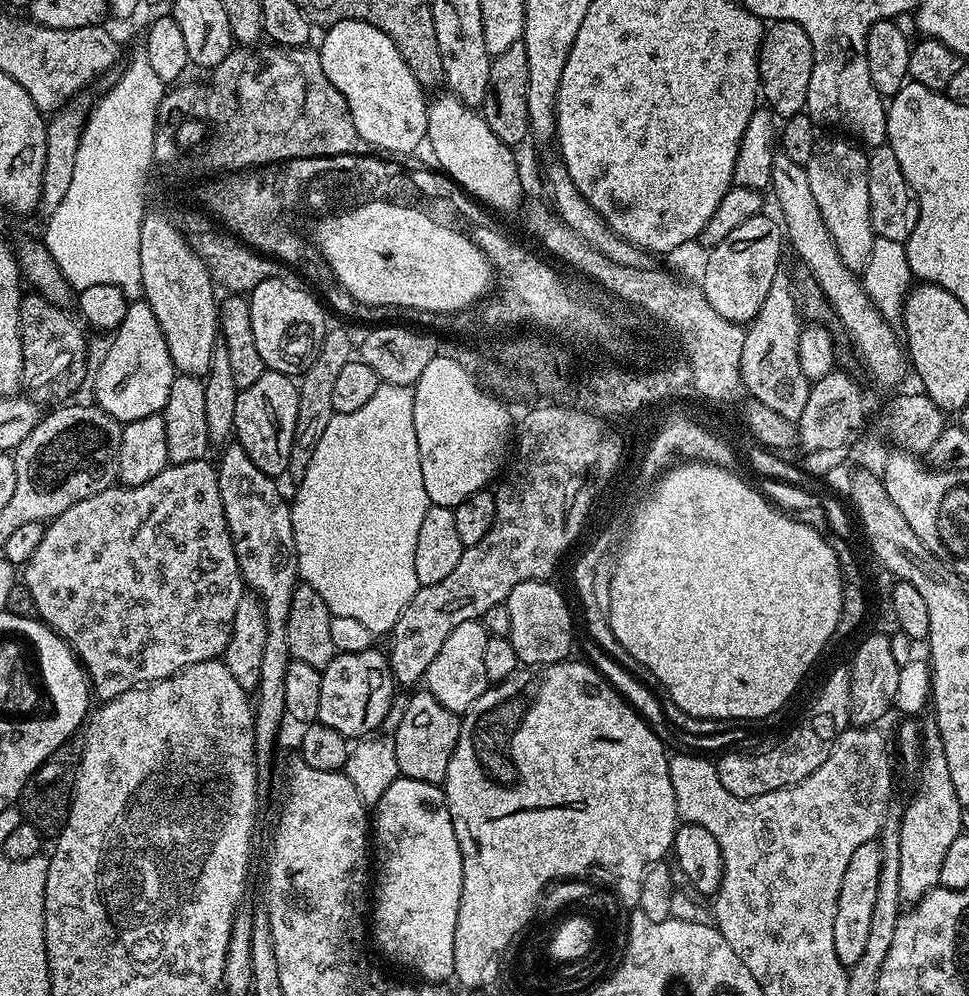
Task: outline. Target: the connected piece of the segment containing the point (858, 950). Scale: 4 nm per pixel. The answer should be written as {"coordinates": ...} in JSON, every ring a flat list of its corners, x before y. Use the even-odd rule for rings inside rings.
{"coordinates":[[876,840,862,842,858,850,850,858,850,866,846,866,846,875,842,878,842,890,838,890,838,914,834,914,834,954,838,954,838,962,850,969,862,954,866,947,866,941,870,934,870,918,874,915,874,902,878,899,878,874,882,874,882,850]]}

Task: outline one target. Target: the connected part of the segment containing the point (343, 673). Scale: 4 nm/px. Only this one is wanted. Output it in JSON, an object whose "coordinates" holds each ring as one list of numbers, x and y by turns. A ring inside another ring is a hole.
{"coordinates":[[375,647,367,648,361,652,342,652,326,665,321,671,322,690,320,691,320,704,318,706,318,721,330,726,330,730,338,730,338,734,349,738,371,737,376,727,388,716,392,708,392,668,388,664,387,655,383,651,376,652]]}

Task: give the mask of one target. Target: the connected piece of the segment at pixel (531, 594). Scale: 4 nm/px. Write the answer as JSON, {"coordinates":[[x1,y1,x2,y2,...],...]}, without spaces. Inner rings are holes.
{"coordinates":[[527,580,518,582,510,590,507,601,510,610,508,641,514,646,521,665,539,666,556,664,567,660,572,652,572,612,564,596,548,580]]}

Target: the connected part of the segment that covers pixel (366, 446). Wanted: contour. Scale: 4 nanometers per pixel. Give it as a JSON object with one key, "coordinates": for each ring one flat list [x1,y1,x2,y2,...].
{"coordinates":[[380,383,378,390,368,399,359,410,350,410,350,414,335,413,330,418,322,438,314,446,314,458,310,458,310,466,306,466,306,474,299,477,296,497,291,497,292,525,294,526,294,546,298,558,298,576,303,583,318,590,322,602,332,611,333,616,354,618,367,626,374,634,391,633,392,627,398,622,402,610,414,598,414,594,421,588,418,574,414,574,414,546,418,546,418,529,422,526,422,518,426,518,426,510,430,506,426,488,422,480,422,466,419,462,418,438,414,428,414,400,413,389,406,384]]}

